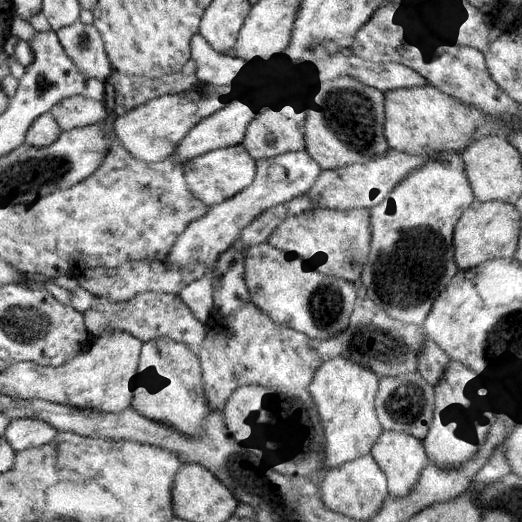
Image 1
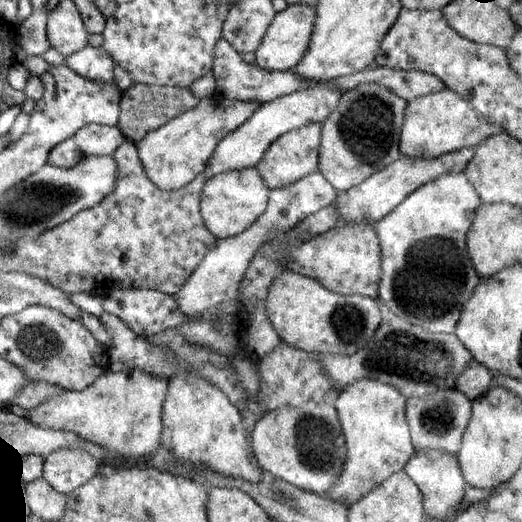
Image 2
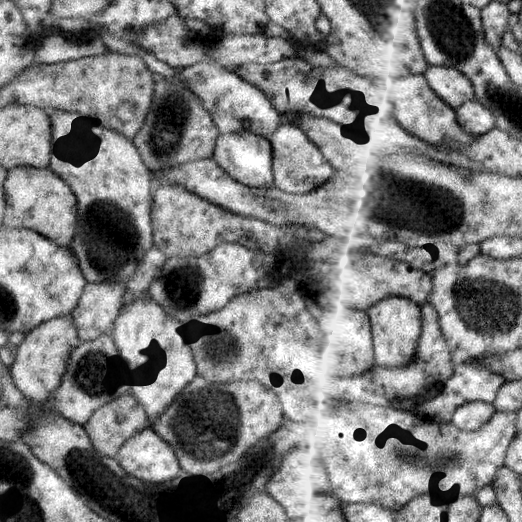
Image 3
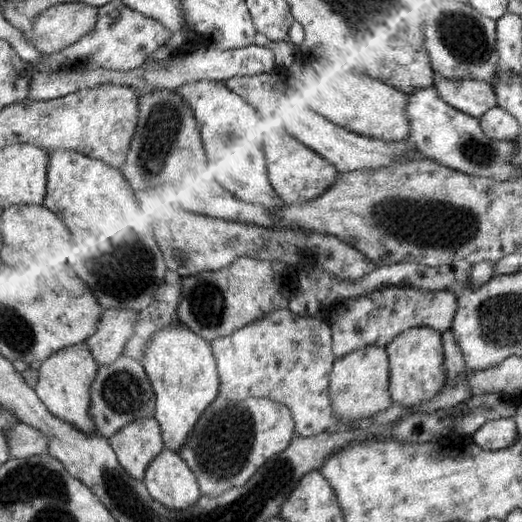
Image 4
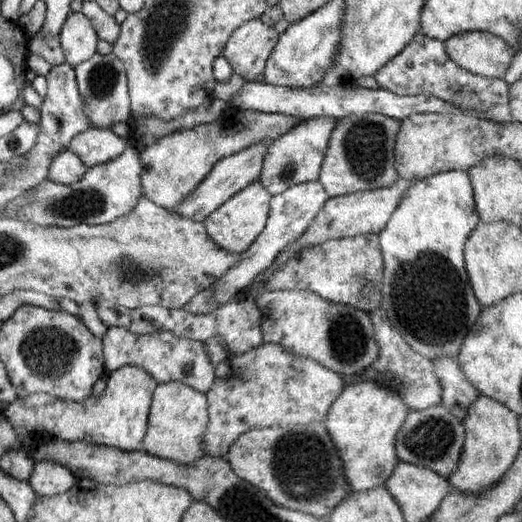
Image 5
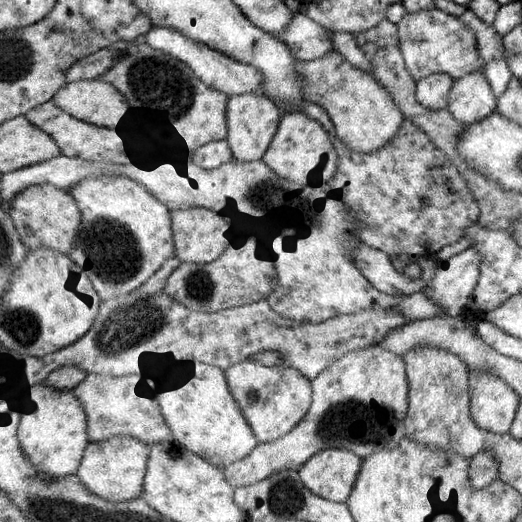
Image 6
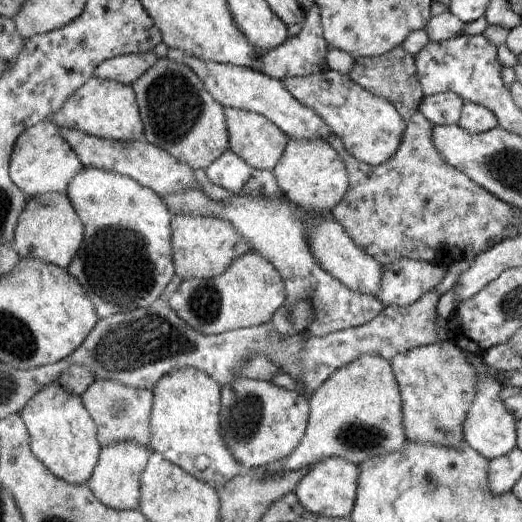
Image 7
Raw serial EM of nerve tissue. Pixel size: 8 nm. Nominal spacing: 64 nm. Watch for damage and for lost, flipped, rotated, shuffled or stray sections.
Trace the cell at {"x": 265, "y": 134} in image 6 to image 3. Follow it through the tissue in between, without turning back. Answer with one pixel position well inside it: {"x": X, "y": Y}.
{"x": 238, "y": 107}

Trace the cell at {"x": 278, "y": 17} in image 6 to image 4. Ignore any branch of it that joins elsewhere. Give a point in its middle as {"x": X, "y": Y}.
{"x": 213, "y": 5}

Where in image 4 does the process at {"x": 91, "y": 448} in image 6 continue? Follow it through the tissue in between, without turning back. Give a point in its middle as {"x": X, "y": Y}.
{"x": 137, "y": 445}

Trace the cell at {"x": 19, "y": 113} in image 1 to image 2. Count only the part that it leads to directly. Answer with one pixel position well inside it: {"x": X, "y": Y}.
{"x": 67, "y": 101}

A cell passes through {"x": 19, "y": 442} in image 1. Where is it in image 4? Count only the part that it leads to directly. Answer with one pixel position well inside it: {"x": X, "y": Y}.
{"x": 497, "y": 436}

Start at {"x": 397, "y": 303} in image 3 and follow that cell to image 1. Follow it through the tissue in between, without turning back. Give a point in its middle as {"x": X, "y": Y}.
{"x": 98, "y": 378}

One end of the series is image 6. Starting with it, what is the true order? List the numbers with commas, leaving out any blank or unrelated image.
6, 7, 2, 1, 5, 4, 3

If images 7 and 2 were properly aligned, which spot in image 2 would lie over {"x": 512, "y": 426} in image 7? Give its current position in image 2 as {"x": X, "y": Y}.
{"x": 45, "y": 461}

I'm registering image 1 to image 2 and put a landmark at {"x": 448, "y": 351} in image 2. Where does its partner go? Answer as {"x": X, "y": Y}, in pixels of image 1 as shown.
{"x": 414, "y": 339}

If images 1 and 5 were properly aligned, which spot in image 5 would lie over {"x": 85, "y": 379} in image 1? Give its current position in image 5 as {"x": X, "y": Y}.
{"x": 100, "y": 416}

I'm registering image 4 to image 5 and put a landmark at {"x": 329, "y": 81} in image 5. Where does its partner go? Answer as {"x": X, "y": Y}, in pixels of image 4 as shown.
{"x": 206, "y": 42}

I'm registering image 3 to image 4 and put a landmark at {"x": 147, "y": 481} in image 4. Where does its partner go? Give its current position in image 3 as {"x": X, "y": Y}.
{"x": 122, "y": 462}

